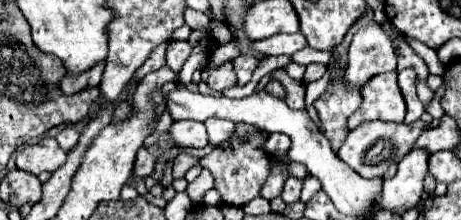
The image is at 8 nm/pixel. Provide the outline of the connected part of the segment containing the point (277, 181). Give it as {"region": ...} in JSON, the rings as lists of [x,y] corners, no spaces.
{"region":[[[274,156],[272,172],[270,172],[270,176],[266,178],[266,182],[262,186],[260,196],[266,198],[266,200],[272,200],[272,198],[280,196],[286,178],[288,178],[288,158],[286,156]]]}

